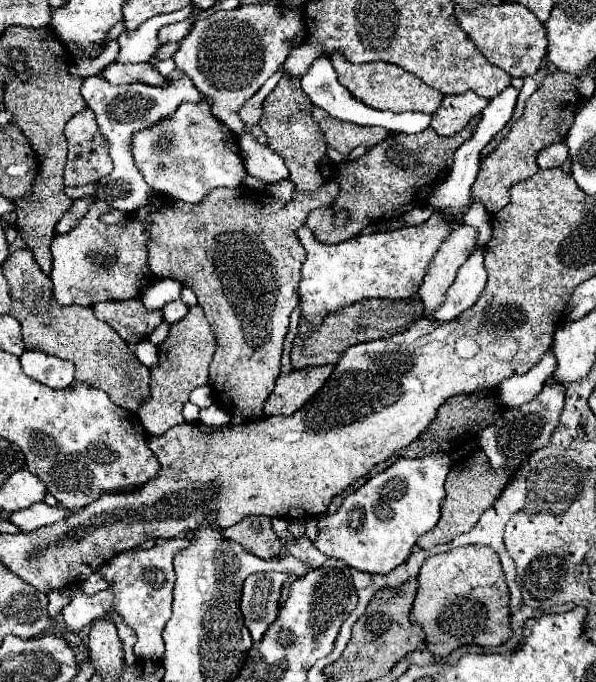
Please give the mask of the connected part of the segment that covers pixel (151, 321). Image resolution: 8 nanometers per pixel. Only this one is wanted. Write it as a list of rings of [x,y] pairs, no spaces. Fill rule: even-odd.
[[[140,299],[102,301],[92,305],[96,319],[108,323],[128,345],[136,345],[150,337],[162,323],[162,311],[146,311]]]

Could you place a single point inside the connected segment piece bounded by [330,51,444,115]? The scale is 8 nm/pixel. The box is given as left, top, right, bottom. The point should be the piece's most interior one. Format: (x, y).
(380, 85)

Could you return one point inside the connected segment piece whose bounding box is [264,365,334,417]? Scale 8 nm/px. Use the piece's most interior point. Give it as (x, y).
(293, 390)

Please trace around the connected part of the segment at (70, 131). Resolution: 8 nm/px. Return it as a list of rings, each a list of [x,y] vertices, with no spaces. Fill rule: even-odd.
[[[84,109],[84,111],[76,113],[66,123],[64,135],[68,141],[68,161],[64,167],[64,185],[66,187],[80,187],[80,185],[88,185],[88,183],[98,183],[102,177],[110,175],[114,165],[108,155],[108,143],[98,129],[96,115],[92,109]]]

